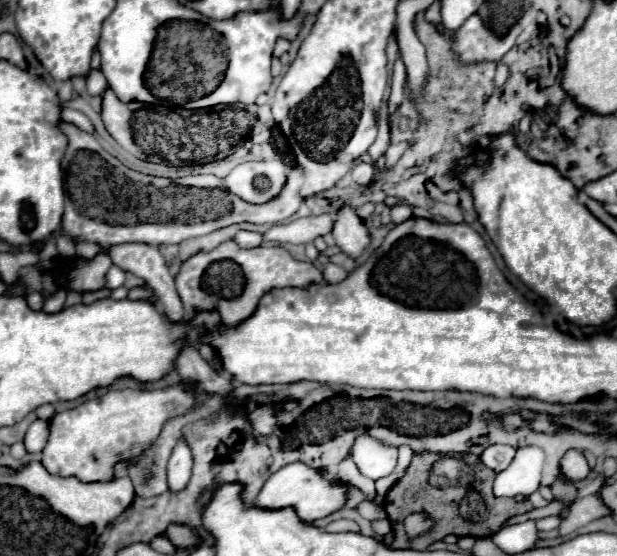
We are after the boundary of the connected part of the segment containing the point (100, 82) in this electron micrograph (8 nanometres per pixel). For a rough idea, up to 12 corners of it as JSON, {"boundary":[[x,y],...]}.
{"boundary":[[90,70],[88,92],[102,96],[106,90],[106,78],[100,70]]}

